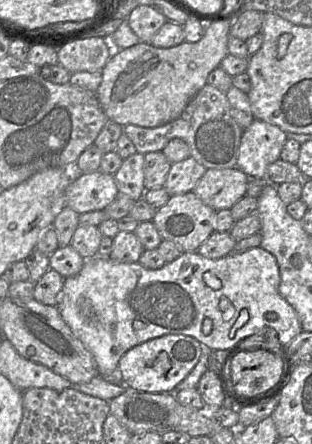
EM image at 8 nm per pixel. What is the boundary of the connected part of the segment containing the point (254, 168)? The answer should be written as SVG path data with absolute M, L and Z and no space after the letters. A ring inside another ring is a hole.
M254 119L242 132L237 167L250 178L267 180L268 166L280 159L287 139L287 132L278 126Z

